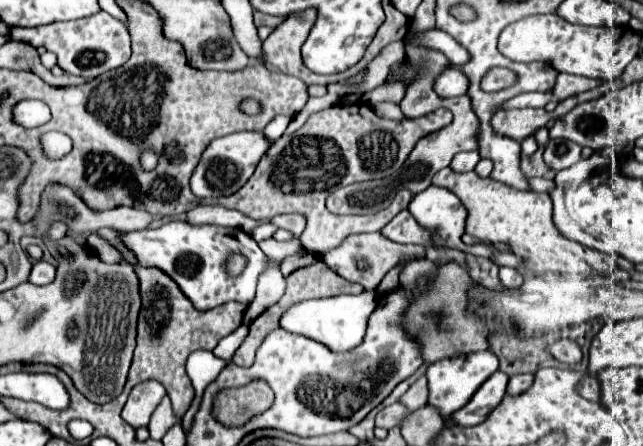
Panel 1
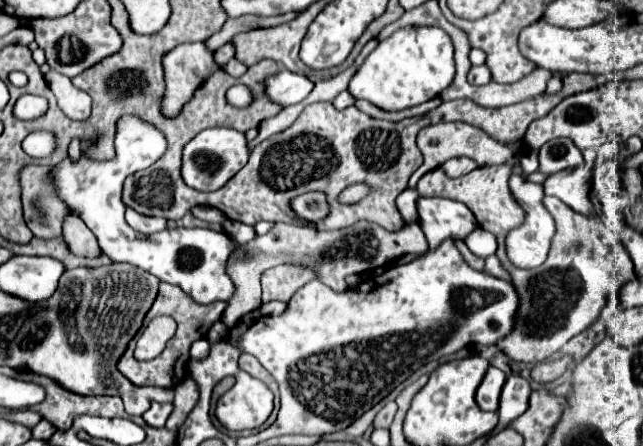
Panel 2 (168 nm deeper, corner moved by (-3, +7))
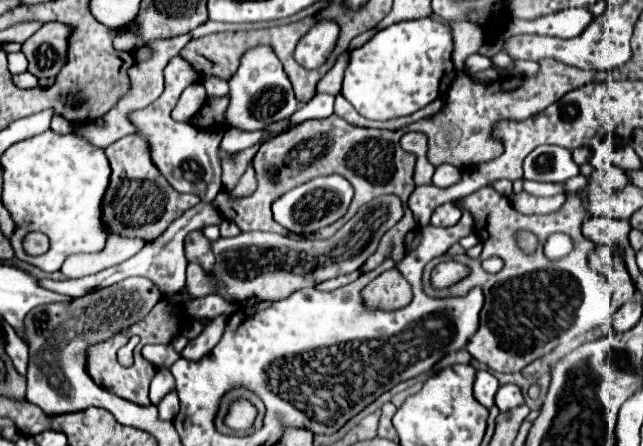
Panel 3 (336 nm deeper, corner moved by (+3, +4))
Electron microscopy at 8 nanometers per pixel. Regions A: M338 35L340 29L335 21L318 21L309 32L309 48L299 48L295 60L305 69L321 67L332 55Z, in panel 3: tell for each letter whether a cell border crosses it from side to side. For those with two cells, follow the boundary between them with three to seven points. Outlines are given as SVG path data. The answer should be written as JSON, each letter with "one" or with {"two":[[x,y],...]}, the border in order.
{"A":"one"}

